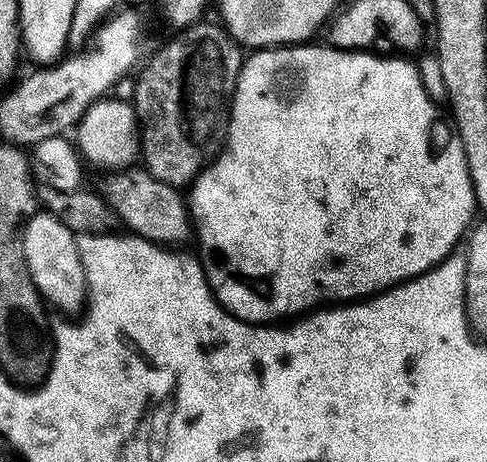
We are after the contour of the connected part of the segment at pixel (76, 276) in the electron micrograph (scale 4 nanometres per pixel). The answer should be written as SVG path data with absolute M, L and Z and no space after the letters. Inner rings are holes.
M44 211L29 218L27 231L23 239L23 247L27 255L29 279L38 293L50 306L62 309L62 314L73 315L82 308L87 301L87 286L85 272L81 262L81 251L78 238L51 214ZM50 301L50 302L49 302Z

